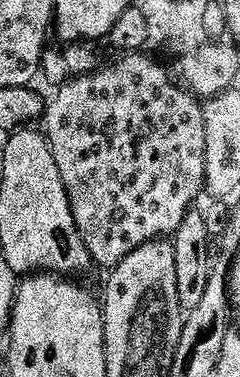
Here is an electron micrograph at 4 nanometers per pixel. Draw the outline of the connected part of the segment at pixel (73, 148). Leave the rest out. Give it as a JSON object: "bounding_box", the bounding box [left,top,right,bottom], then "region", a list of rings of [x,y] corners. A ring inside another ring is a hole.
{"bounding_box":[46,52,206,267],"region":[[[147,52],[130,53],[121,56],[120,61],[113,65],[97,68],[95,73],[88,73],[85,77],[67,82],[55,90],[56,98],[49,100],[46,105],[46,136],[48,146],[52,149],[54,163],[58,163],[58,175],[62,175],[62,183],[66,187],[66,195],[70,199],[70,207],[74,211],[74,223],[86,243],[86,251],[90,251],[93,262],[97,266],[108,265],[115,267],[120,264],[126,255],[138,251],[151,241],[171,238],[182,227],[182,219],[193,208],[196,196],[205,192],[204,176],[206,175],[206,119],[204,106],[197,98],[193,97],[187,89],[181,87],[174,80],[173,74],[168,73],[155,61],[156,57]]]}

